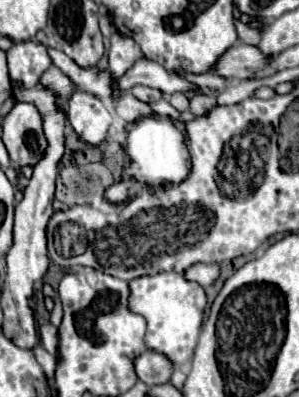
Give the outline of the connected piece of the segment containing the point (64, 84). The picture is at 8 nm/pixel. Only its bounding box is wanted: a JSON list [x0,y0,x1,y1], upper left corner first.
[41,66,75,108]

